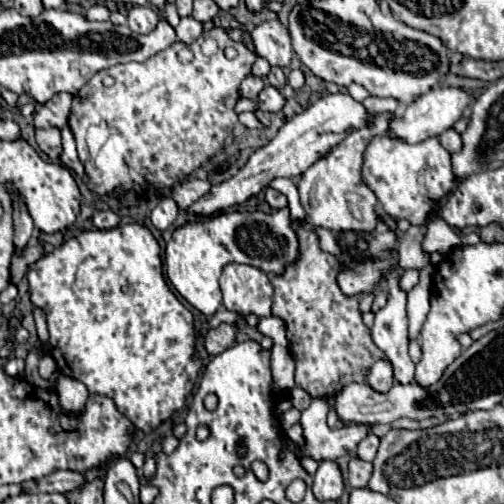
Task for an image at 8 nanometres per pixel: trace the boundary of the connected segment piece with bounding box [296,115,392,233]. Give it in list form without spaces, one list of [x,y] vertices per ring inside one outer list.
[[[378,115],[376,123],[350,133],[344,141],[340,141],[336,147],[330,149],[330,153],[322,159],[318,159],[314,165],[310,165],[300,177],[298,177],[298,193],[302,207],[308,213],[308,219],[312,225],[326,227],[330,231],[370,231],[376,225],[376,199],[374,193],[366,187],[362,181],[362,161],[364,151],[372,137],[382,133],[386,129],[386,121],[390,121],[392,115]]]

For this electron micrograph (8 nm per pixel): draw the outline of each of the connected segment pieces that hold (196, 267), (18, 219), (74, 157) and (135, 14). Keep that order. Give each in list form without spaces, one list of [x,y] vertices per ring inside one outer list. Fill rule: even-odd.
[[[278,209],[272,213],[232,211],[218,213],[200,221],[188,221],[186,225],[176,227],[164,253],[166,275],[174,289],[194,309],[210,317],[222,303],[222,293],[218,291],[218,277],[226,263],[262,261],[266,273],[284,275],[286,267],[298,261],[298,237],[292,229],[288,209]]]
[[[22,199],[14,201],[14,247],[22,249],[31,238],[34,229],[33,220],[26,213],[26,205]]]
[[[66,125],[66,129],[60,129],[62,133],[62,155],[60,155],[60,161],[70,169],[74,171],[80,179],[86,181],[86,173],[84,173],[84,165],[80,163],[78,159],[78,153],[76,153],[76,143],[74,143],[74,135],[70,133],[70,127]]]
[[[136,5],[128,11],[128,27],[134,33],[150,33],[158,25],[158,21],[158,15],[150,7]]]

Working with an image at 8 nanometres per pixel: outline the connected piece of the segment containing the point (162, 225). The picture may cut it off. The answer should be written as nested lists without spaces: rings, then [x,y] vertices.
[[[162,197],[162,199],[156,203],[156,207],[152,209],[152,215],[150,215],[152,225],[154,225],[158,231],[166,231],[166,229],[176,221],[176,217],[178,217],[178,205],[176,205],[176,201],[170,199],[170,197]]]

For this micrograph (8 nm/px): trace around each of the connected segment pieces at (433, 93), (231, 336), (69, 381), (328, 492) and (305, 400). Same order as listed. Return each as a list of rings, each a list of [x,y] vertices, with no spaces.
[[[436,87],[430,89],[428,93],[420,95],[418,99],[414,99],[410,105],[406,105],[404,113],[398,117],[394,117],[388,123],[388,135],[392,139],[400,139],[406,143],[418,143],[424,141],[428,137],[438,137],[440,133],[444,133],[446,129],[450,129],[462,115],[462,111],[472,103],[472,97],[456,87]]]
[[[222,323],[216,328],[208,331],[204,337],[204,347],[210,355],[218,355],[224,349],[228,349],[236,338],[236,326],[234,324]]]
[[[60,375],[58,397],[60,397],[60,405],[64,411],[82,411],[86,399],[88,399],[88,389],[80,381]]]
[[[320,461],[318,471],[314,473],[314,497],[320,501],[328,499],[338,499],[342,495],[344,483],[342,483],[342,473],[336,461]]]
[[[294,387],[290,391],[290,399],[292,399],[292,405],[302,411],[310,405],[310,399],[312,400],[313,398],[307,392],[302,391],[302,389]]]

